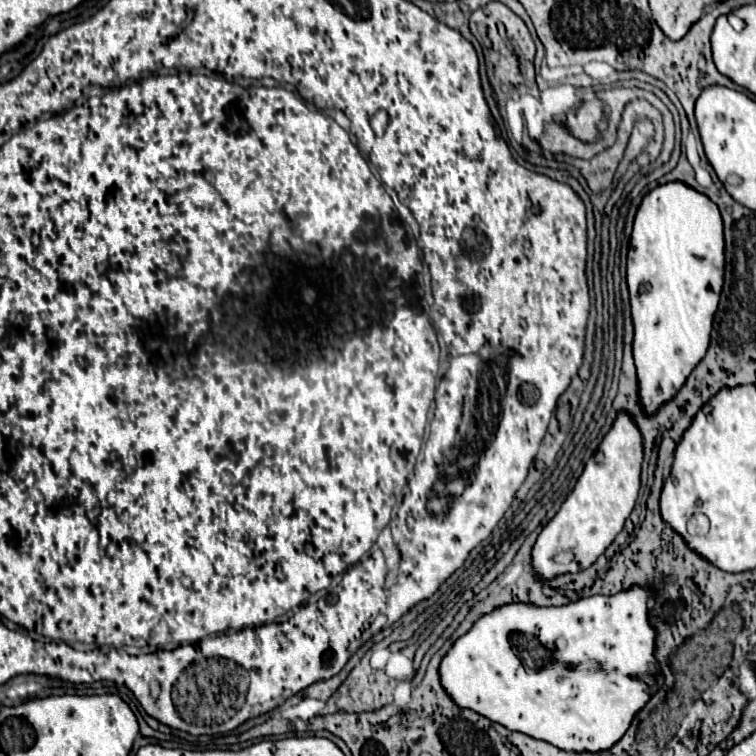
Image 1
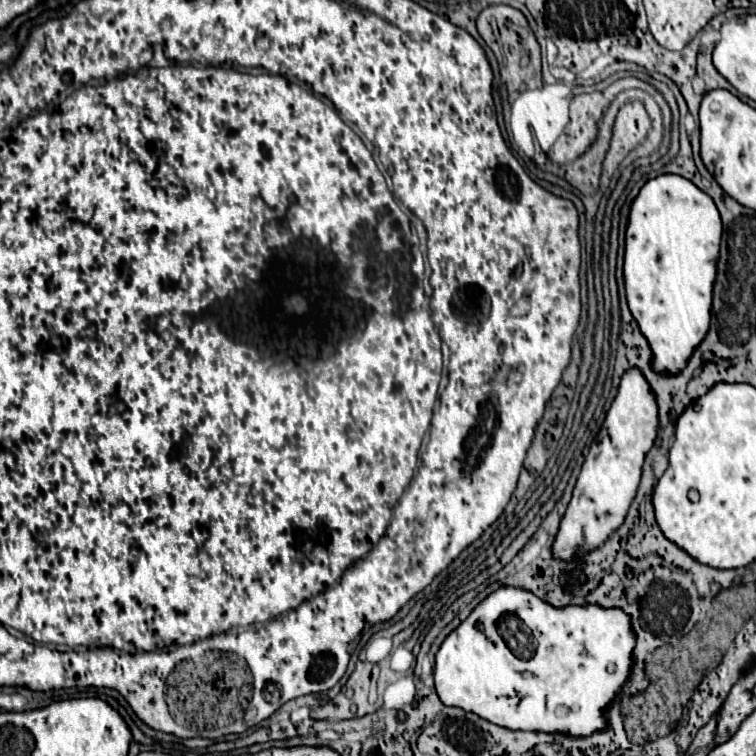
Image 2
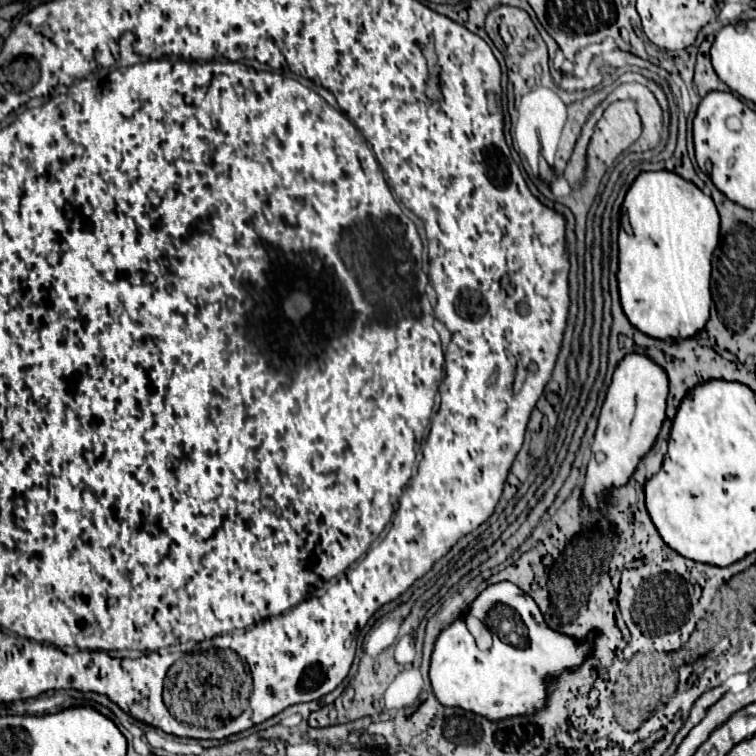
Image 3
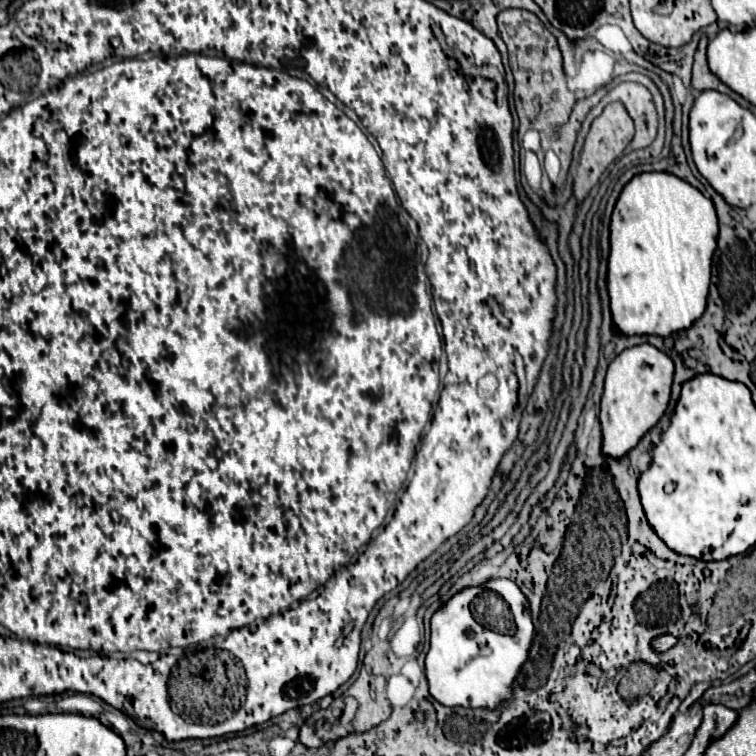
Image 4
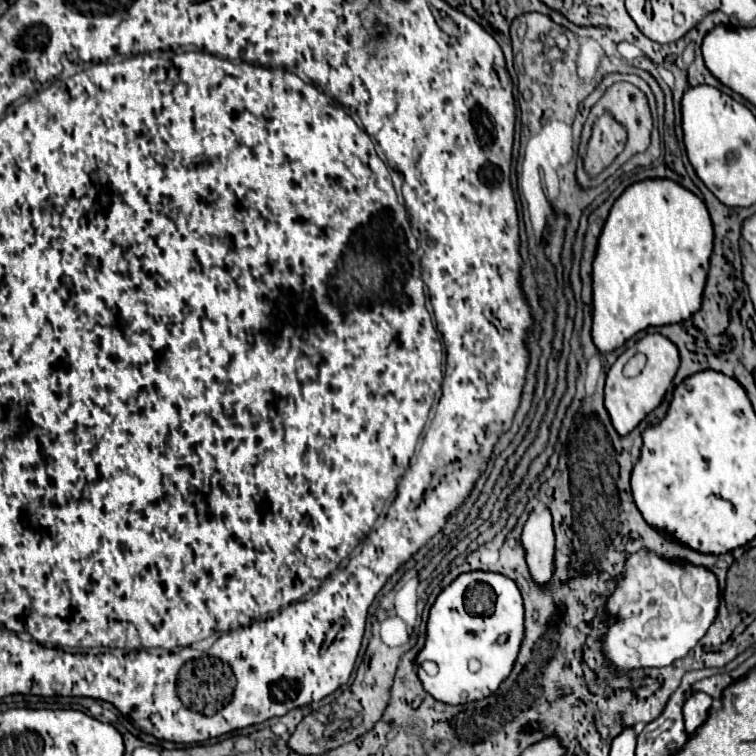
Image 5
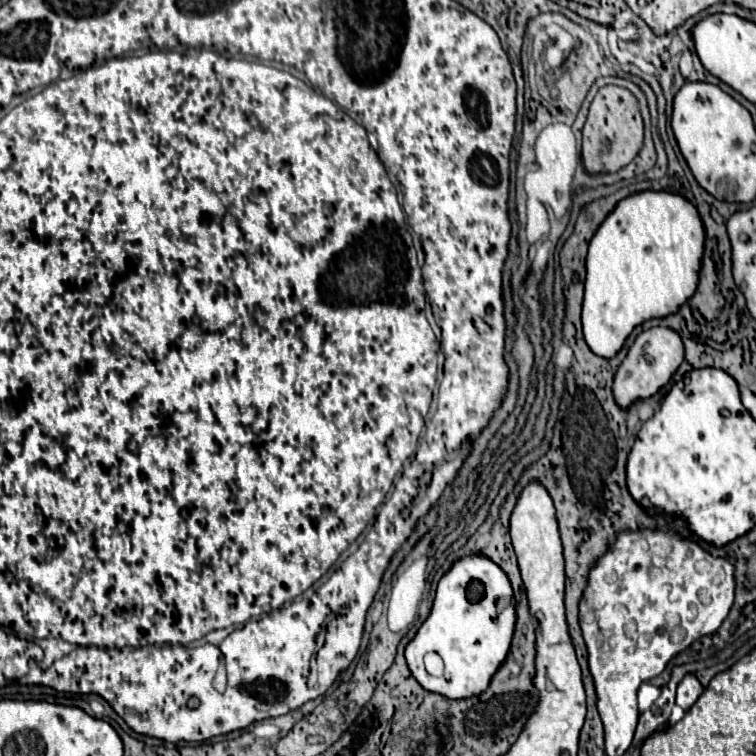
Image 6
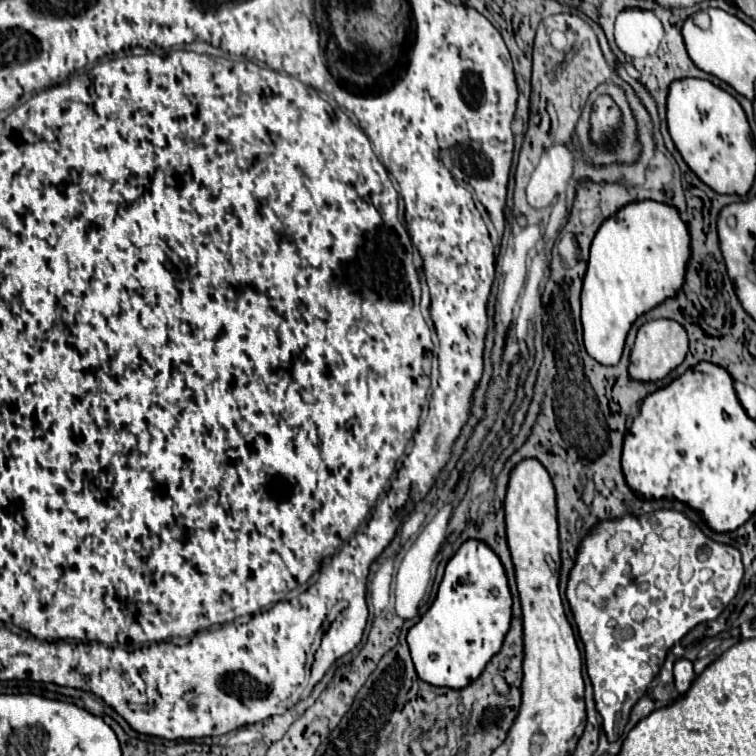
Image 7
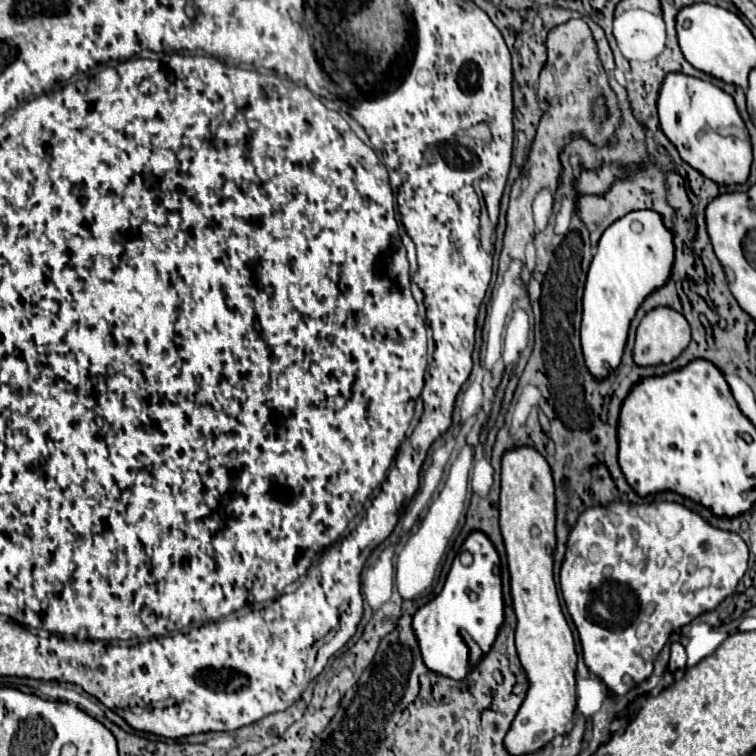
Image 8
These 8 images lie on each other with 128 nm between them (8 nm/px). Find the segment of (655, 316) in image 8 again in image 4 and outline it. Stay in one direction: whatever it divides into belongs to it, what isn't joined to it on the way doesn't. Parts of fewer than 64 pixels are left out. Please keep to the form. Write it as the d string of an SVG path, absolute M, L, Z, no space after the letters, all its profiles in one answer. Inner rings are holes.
M640 344L618 354L608 366L604 394L600 402L602 456L624 458L644 434L658 424L670 400L674 362L650 344Z

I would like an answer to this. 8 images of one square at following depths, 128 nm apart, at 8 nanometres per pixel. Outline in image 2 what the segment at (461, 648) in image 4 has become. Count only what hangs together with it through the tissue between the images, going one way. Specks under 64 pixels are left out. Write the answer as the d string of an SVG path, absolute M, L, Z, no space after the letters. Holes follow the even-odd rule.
M500 588L492 592L440 646L436 654L434 680L436 692L446 706L458 706L466 712L474 712L480 718L510 728L530 730L546 734L566 734L572 738L588 738L608 728L606 710L610 702L624 688L624 682L632 678L636 634L630 616L622 608L602 608L598 604L564 606L556 608L538 596L520 588ZM500 616L518 616L534 634L538 648L530 660L520 660L510 654L506 642L502 642L496 624Z

